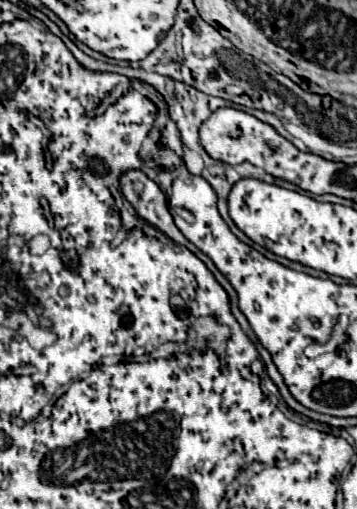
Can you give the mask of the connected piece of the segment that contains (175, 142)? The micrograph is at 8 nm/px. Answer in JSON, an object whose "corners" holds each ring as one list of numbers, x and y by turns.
{"corners":[[170,119,167,123,167,126,163,130,163,134,160,141,162,147,168,147,168,149,172,149,176,155,181,159,181,164,183,163,183,155,184,155,184,145,181,141,179,130,176,124]]}

